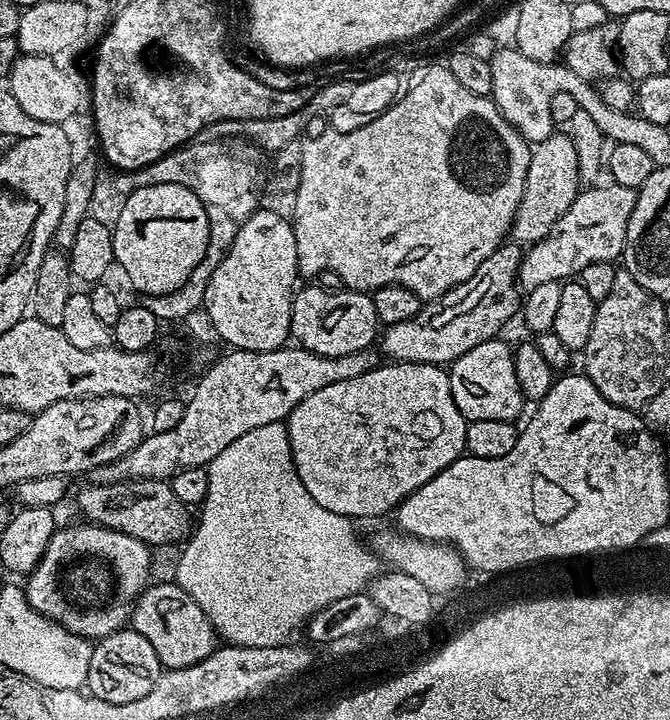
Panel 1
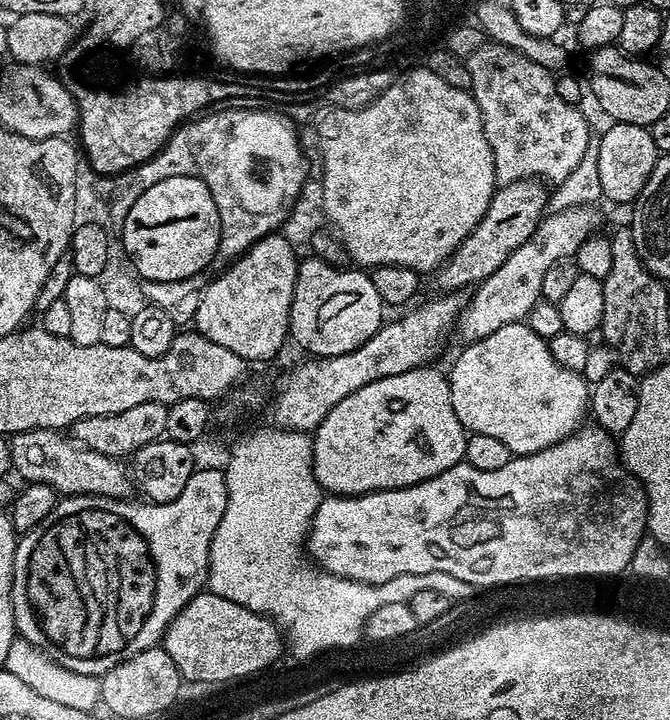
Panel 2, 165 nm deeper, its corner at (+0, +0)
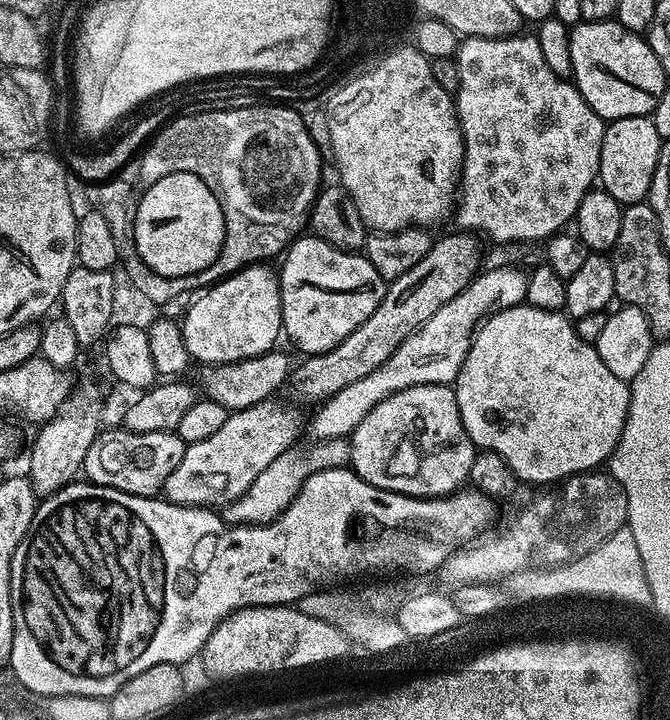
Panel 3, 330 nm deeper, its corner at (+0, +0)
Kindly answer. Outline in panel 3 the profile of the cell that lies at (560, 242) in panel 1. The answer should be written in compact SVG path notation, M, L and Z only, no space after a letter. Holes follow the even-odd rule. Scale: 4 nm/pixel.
M492 268L489 272L481 271L472 277L459 294L450 298L422 325L417 332L410 334L374 374L366 374L366 378L358 378L351 386L338 390L329 400L323 401L315 409L316 417L312 420L312 432L317 441L339 440L351 437L352 431L386 398L398 394L402 390L410 390L414 386L427 384L455 385L462 362L466 362L466 354L472 345L476 329L492 316L516 304L525 303L527 275L516 268Z

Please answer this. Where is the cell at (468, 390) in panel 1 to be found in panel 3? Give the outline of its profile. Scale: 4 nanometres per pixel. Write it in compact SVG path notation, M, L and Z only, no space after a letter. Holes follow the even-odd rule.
M527 302L495 312L476 329L476 335L473 336L472 345L466 354L466 362L462 362L460 367L454 391L462 426L477 449L496 454L502 462L506 462L506 466L510 466L510 470L514 470L517 481L524 483L525 480L528 484L548 484L544 486L552 486L557 482L567 480L570 476L578 476L607 465L611 461L612 451L618 444L620 432L624 429L626 414L630 406L629 385L616 378L614 374L610 374L600 360L595 344L587 344L585 340L578 338L575 323L563 311L538 310Z

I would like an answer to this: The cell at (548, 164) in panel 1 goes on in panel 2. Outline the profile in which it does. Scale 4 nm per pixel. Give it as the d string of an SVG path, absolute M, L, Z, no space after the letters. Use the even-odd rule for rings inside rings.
M536 179L519 180L497 187L486 214L469 236L455 248L451 256L436 269L434 279L441 293L455 292L475 286L490 278L522 242L526 242L547 211L547 187Z

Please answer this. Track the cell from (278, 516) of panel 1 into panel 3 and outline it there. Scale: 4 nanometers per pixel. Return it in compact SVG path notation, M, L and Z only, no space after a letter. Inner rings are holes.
M341 438L339 440L325 440L323 442L313 443L313 448L304 448L301 452L295 453L294 450L283 452L262 474L254 480L254 486L241 500L227 505L223 509L222 515L229 525L234 524L268 524L272 520L277 520L294 502L298 490L306 482L308 476L322 471L323 468L343 468L350 461L350 450L348 449L348 440Z

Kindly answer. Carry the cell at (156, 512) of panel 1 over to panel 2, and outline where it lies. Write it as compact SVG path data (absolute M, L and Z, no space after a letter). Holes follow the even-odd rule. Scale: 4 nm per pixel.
M35 428L29 432L18 432L8 440L8 445L10 446L10 458L15 475L20 475L21 481L30 484L45 484L53 488L61 497L105 496L115 500L127 500L133 495L134 484L130 479L129 469L125 465L123 468L120 465L123 463L117 457L103 456L94 450L84 448L65 435L63 431L55 428Z

